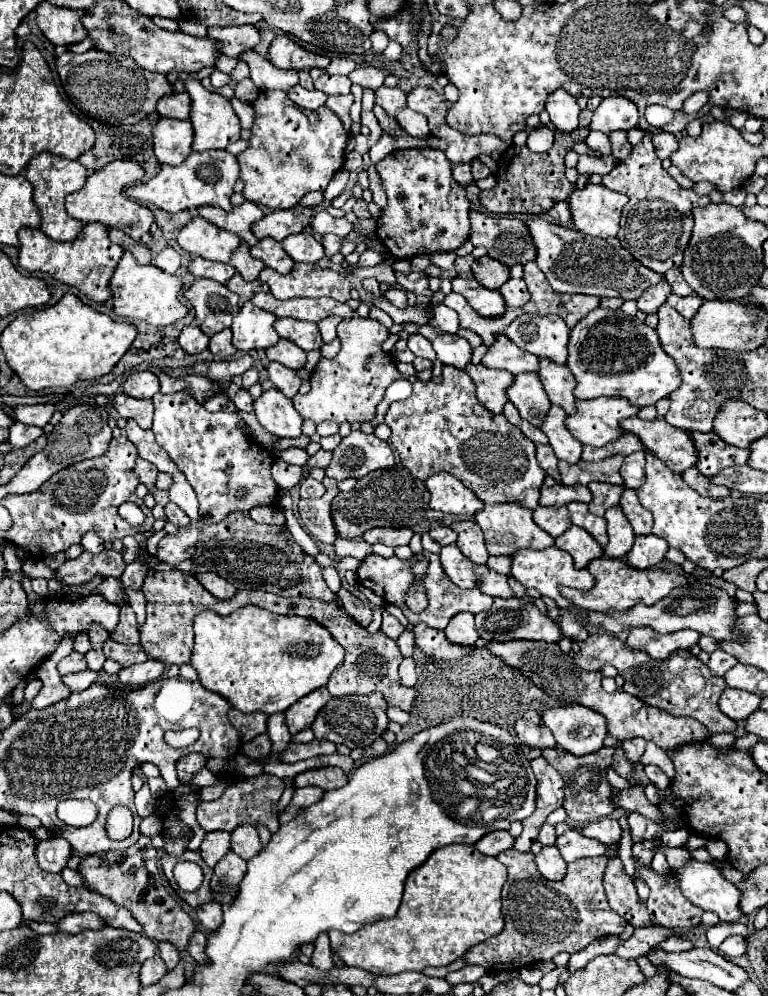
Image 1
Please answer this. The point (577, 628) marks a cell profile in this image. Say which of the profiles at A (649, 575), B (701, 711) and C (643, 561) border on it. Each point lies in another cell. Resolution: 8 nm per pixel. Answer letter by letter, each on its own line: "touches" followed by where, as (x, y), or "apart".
A: touches (577, 610)
B: touches (586, 638)
C: apart

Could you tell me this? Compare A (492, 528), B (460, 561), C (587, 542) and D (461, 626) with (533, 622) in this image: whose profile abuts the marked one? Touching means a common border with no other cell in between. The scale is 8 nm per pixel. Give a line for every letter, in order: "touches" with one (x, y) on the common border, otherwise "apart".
A: apart
B: touches (503, 597)
C: apart
D: touches (475, 626)

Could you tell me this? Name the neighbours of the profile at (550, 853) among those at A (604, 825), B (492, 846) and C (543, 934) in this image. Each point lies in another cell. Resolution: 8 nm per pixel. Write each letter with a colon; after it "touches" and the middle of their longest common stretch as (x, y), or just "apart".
A: apart
B: apart
C: touches (544, 876)

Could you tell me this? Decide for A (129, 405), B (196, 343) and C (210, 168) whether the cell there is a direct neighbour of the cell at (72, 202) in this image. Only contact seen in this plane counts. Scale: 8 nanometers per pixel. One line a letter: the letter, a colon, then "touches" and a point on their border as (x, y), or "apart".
A: apart
B: apart
C: touches (136, 200)

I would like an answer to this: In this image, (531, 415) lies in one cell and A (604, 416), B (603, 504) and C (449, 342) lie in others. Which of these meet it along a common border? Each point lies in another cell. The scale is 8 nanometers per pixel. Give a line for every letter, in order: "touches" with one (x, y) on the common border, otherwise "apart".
A: apart
B: apart
C: apart

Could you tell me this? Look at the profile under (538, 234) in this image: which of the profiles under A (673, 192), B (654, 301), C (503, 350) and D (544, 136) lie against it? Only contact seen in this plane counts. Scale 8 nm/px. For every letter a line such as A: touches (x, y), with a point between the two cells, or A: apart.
A: touches (640, 262)
B: touches (650, 285)
C: apart
D: apart

